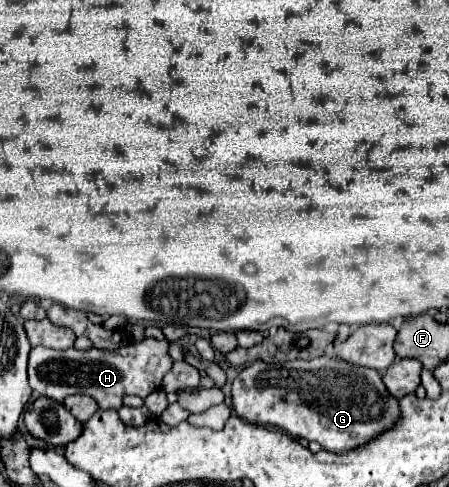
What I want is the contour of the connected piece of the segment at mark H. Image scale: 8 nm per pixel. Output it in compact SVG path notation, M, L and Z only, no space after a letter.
M145 339L141 343L133 343L115 351L103 351L103 349L89 349L89 351L77 351L75 347L67 349L67 351L55 351L49 347L33 347L29 353L29 385L33 391L37 391L39 395L51 397L55 401L63 401L69 395L81 393L81 395L89 395L93 397L101 409L113 409L119 411L119 407L123 407L123 397L125 395L137 395L137 397L147 397L149 393L157 391L161 387L161 381L165 377L165 373L173 367L173 359L169 355L169 341L157 341L157 339Z

